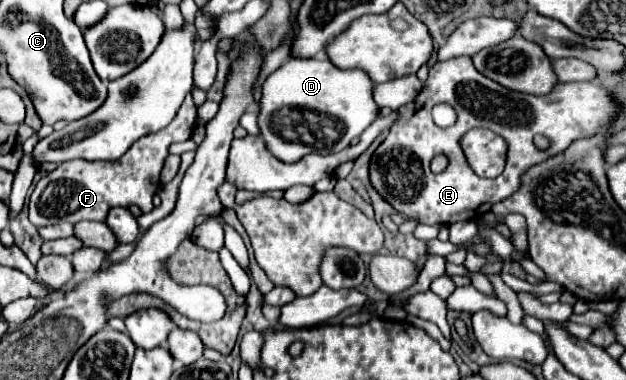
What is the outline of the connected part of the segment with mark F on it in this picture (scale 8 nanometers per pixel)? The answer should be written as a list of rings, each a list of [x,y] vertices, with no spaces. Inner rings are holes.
[[[191,93],[185,97],[181,109],[177,111],[175,119],[161,131],[151,133],[135,141],[123,157],[117,161],[85,161],[85,159],[71,159],[51,173],[47,173],[37,185],[29,199],[29,221],[33,225],[55,225],[61,221],[79,223],[79,221],[104,222],[109,210],[116,206],[129,207],[137,205],[143,213],[153,209],[153,195],[159,187],[159,171],[163,167],[167,147],[171,143],[187,141],[195,127],[195,105]]]

